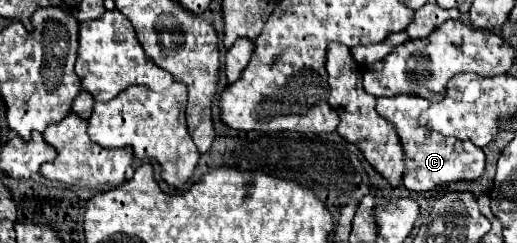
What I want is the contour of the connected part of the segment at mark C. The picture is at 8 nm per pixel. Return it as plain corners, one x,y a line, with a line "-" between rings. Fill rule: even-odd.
391,97
391,99
377,99
377,111
381,113
381,117
385,117
387,121
391,121
401,137
403,149
405,149
405,157
407,157
407,165
409,169
405,169
403,175
403,185
409,191
429,191
437,185
445,185
445,183
453,183
453,181
461,181
461,179
477,179
483,169
485,169
485,153
483,149
471,145
471,141
459,141
459,139
445,139
441,135
433,135
431,131
427,131
421,123
421,111
425,109
425,99
421,97

